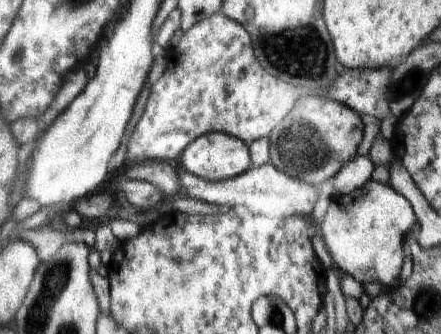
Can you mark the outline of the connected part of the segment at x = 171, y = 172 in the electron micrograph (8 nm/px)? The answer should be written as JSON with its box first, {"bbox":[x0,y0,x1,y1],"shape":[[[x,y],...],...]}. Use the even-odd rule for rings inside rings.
{"bbox":[126,161,180,197],"shape":[[[142,161],[128,165],[126,177],[134,181],[142,180],[154,185],[164,197],[180,192],[178,185],[178,168],[176,164],[164,161]]]}

